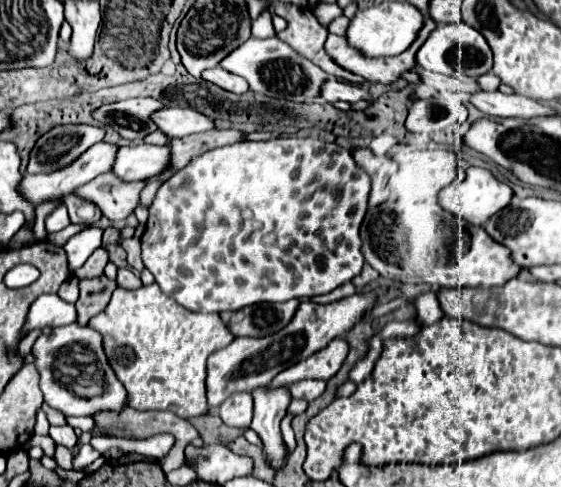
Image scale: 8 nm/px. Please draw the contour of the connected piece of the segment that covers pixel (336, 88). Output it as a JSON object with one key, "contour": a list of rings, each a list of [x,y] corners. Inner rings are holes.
{"contour":[[[330,79],[324,87],[322,87],[322,99],[326,99],[328,103],[334,101],[348,101],[350,105],[358,103],[358,101],[368,101],[374,103],[376,99],[370,95],[368,89],[362,89],[358,85],[346,83],[346,81],[338,81],[338,79]]]}

